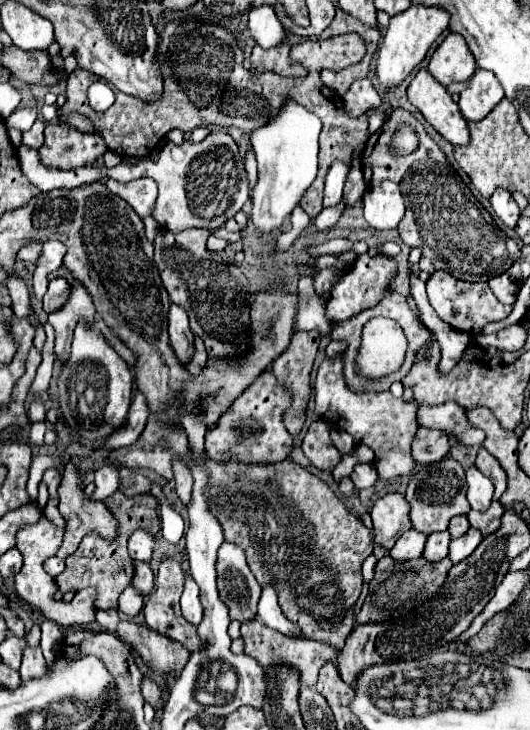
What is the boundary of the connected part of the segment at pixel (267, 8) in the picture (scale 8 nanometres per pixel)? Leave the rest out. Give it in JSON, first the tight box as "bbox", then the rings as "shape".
{"bbox":[249,5,289,49],"shape":[[[259,5],[249,9],[249,31],[255,43],[263,49],[271,49],[281,45],[287,37],[289,31],[283,27],[283,23],[277,19],[277,13],[271,5]]]}

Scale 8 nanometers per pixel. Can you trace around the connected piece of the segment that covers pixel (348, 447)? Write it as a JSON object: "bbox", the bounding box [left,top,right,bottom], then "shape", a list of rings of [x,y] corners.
{"bbox":[331,429,355,453],"shape":[[[331,429],[331,439],[335,443],[335,447],[341,451],[341,453],[351,453],[355,449],[355,443],[353,443],[353,437],[341,429]]]}

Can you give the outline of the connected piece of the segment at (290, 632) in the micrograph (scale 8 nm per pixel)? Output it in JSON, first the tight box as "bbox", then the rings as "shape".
{"bbox":[259,587,301,637],"shape":[[[263,587],[263,595],[259,599],[259,619],[267,627],[277,630],[286,636],[295,637],[295,635],[301,635],[299,625],[291,623],[281,611],[281,607],[277,603],[275,589],[271,589],[271,587]]]}

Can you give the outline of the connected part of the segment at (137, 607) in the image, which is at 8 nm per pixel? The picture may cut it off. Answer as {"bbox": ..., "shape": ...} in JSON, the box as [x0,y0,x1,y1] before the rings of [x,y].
{"bbox":[119,587,143,617],"shape":[[[127,587],[119,597],[119,611],[123,611],[129,617],[137,617],[141,609],[143,609],[143,597],[133,587]]]}

